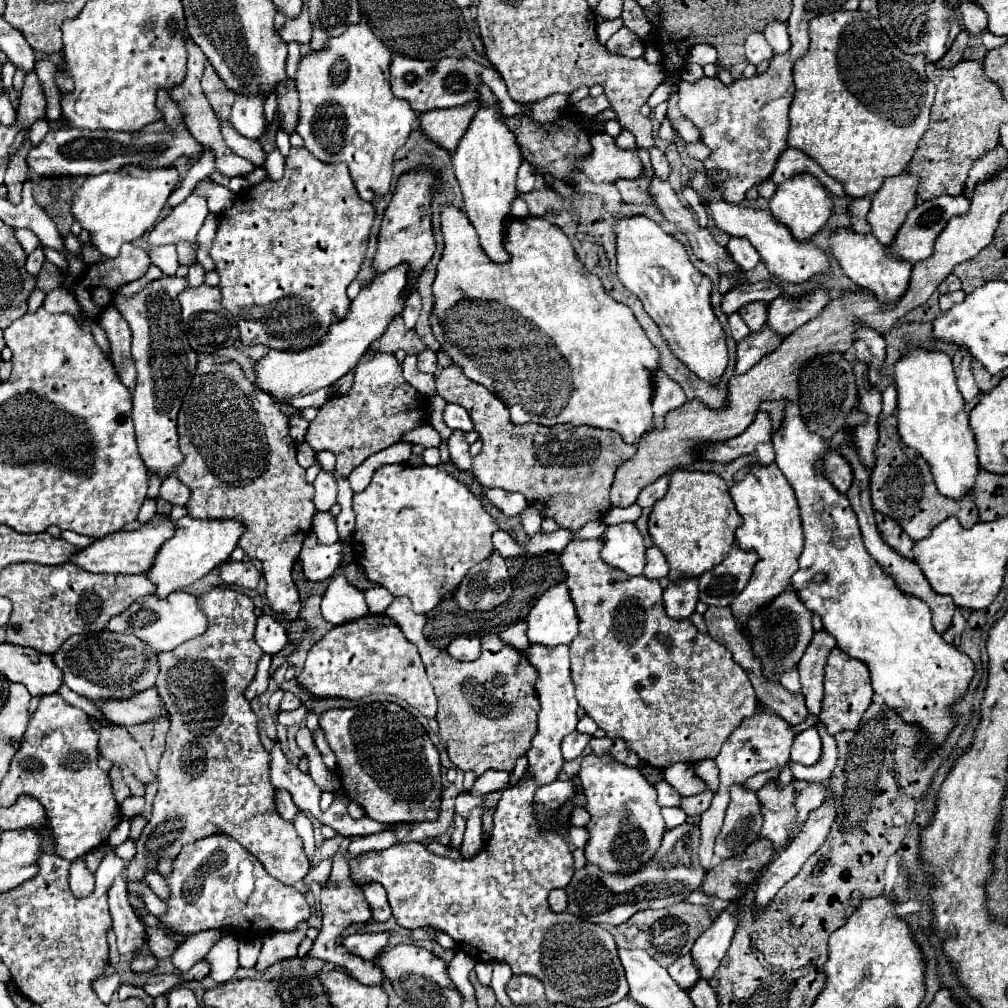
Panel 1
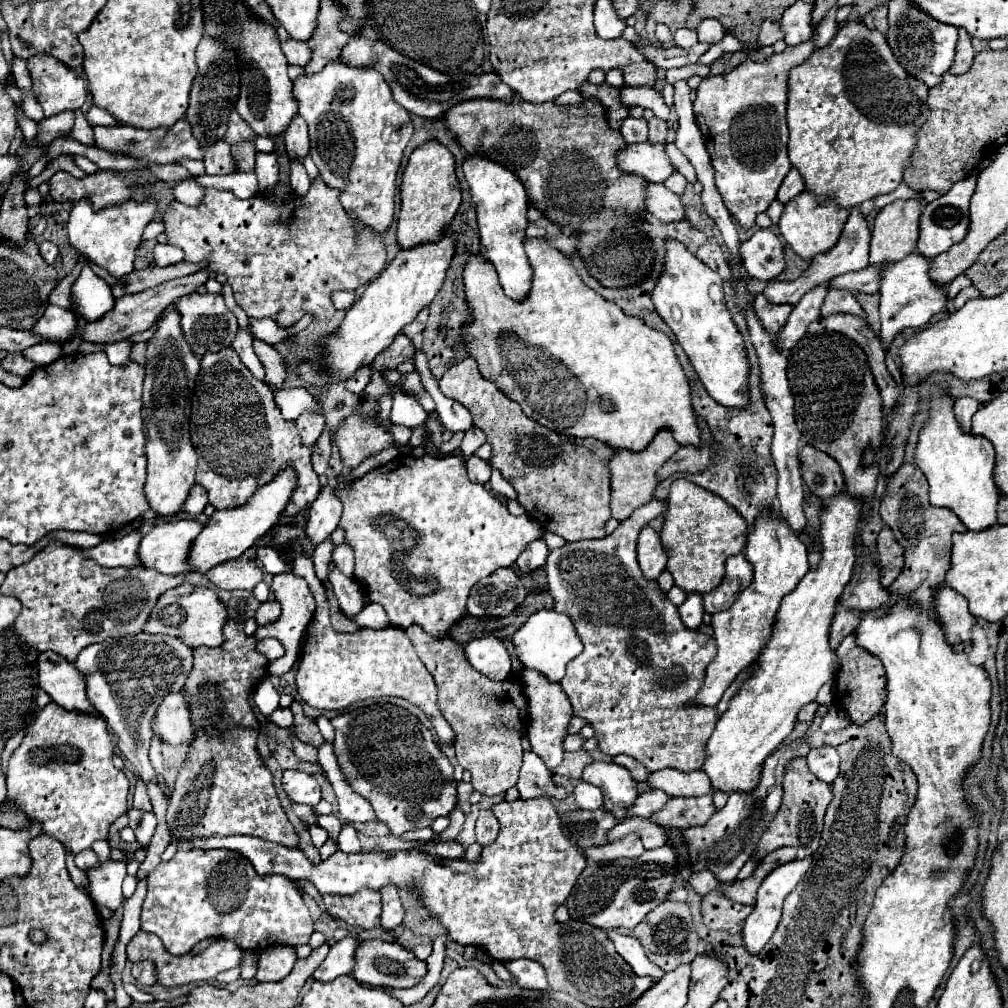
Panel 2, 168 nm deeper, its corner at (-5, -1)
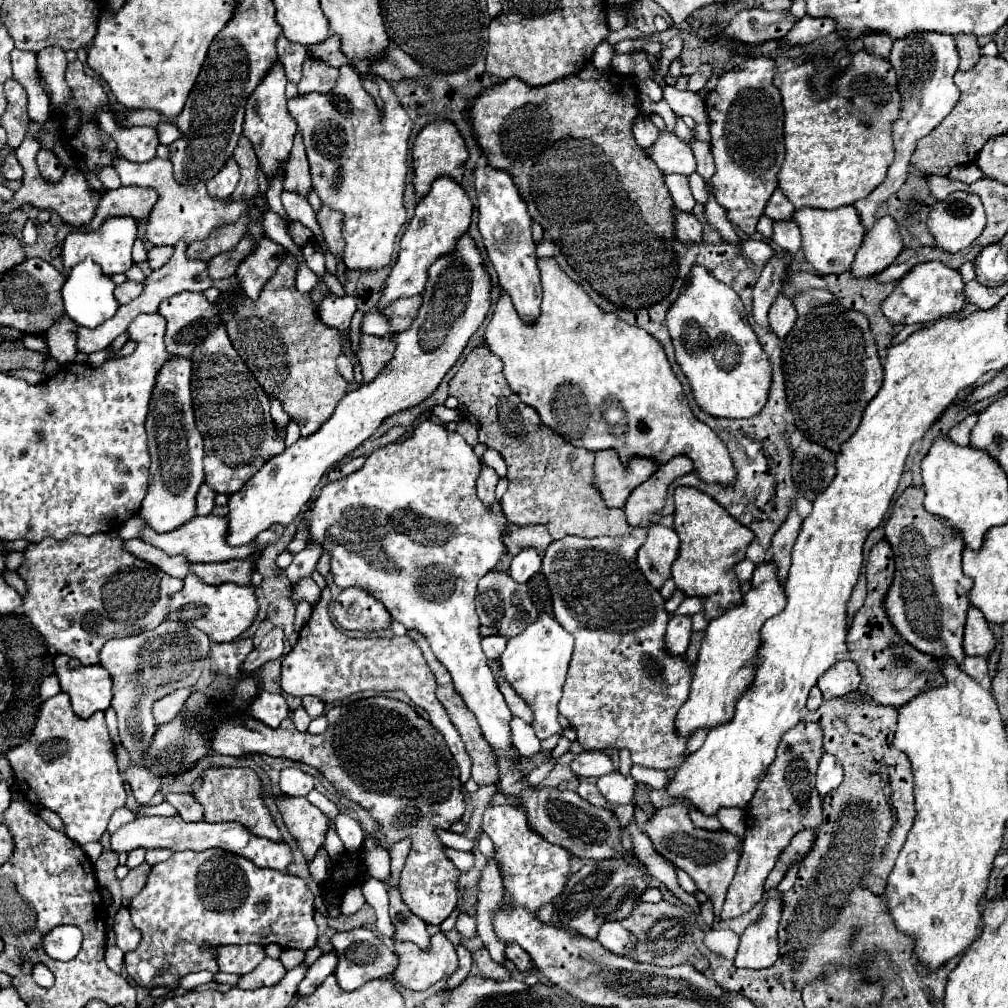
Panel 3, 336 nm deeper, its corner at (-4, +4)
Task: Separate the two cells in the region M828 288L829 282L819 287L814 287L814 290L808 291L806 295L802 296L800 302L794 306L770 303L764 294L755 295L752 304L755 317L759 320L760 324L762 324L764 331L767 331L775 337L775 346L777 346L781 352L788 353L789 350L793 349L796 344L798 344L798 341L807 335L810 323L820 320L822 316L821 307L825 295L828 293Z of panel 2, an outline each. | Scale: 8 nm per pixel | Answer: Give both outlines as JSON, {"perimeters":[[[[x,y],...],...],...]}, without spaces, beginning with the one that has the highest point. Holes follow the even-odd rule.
{"perimeters":[[[[829,282],[814,287],[802,296],[800,302],[794,305],[788,320],[775,337],[775,346],[783,353],[793,349],[802,337],[807,335],[810,323],[820,320],[821,307],[828,293]]],[[[756,294],[752,306],[755,317],[762,324],[764,331],[772,336],[779,333],[793,308],[788,304],[770,303],[764,294]]]]}

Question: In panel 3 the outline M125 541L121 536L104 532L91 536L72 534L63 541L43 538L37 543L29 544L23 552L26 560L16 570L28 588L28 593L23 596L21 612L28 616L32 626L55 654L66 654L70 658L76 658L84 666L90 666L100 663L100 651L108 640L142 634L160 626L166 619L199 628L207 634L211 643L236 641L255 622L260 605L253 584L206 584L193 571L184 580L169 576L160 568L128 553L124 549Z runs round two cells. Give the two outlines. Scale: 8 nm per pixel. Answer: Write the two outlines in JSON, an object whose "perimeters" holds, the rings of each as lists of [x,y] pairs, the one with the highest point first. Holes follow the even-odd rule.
{"perimeters":[[[[100,532],[92,534],[91,536],[82,536],[80,534],[72,534],[63,541],[55,540],[55,538],[46,537],[37,543],[31,543],[27,546],[27,549],[23,552],[24,564],[16,570],[20,576],[26,582],[28,593],[24,595],[23,605],[21,612],[31,620],[32,626],[43,636],[45,641],[48,642],[49,647],[55,654],[66,654],[70,658],[76,658],[84,664],[84,666],[90,666],[96,663],[100,663],[100,651],[103,649],[103,645],[113,638],[123,638],[126,636],[133,636],[142,634],[147,630],[153,630],[156,626],[160,626],[161,622],[168,619],[168,611],[170,611],[170,603],[172,594],[179,592],[184,586],[184,580],[164,574],[160,568],[153,566],[149,562],[144,562],[140,558],[136,558],[133,554],[128,553],[128,550],[124,549],[124,542],[126,540],[121,536],[112,536],[110,533]]],[[[190,571],[184,579],[183,588],[172,594],[168,619],[199,628],[207,634],[211,643],[230,643],[236,641],[255,622],[259,608],[256,587],[253,584],[206,584]]]]}

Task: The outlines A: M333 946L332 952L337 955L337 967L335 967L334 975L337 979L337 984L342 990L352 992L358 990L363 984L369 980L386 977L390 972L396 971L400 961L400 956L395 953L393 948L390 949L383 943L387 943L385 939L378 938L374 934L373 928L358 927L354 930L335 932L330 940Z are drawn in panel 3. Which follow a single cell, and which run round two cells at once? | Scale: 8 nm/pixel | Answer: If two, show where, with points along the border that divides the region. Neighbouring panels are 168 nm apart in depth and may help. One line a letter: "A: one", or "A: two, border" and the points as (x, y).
A: one

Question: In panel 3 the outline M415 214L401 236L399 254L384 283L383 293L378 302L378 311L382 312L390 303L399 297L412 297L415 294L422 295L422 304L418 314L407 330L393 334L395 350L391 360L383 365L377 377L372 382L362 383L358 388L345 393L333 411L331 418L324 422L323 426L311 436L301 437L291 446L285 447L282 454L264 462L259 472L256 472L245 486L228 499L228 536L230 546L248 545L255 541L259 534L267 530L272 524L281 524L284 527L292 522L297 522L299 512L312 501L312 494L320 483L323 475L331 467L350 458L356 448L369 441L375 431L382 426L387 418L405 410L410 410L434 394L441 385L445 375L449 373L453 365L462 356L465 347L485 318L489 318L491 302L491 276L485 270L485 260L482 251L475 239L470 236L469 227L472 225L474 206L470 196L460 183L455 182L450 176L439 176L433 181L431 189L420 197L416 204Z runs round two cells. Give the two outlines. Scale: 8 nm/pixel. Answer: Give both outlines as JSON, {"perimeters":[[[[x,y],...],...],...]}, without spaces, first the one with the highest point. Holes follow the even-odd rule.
{"perimeters":[[[[439,176],[433,181],[431,189],[420,197],[416,204],[415,214],[401,236],[399,254],[384,283],[383,293],[378,302],[378,311],[382,312],[390,303],[399,297],[422,295],[428,280],[429,267],[437,258],[455,249],[457,238],[467,233],[472,225],[474,206],[470,196],[460,183],[450,176]]],[[[470,231],[457,238],[455,249],[437,258],[431,264],[418,314],[407,330],[393,334],[395,342],[393,356],[387,364],[383,365],[377,377],[372,379],[372,382],[362,383],[358,388],[345,393],[335,407],[331,418],[328,418],[327,422],[315,431],[315,434],[299,438],[291,446],[285,447],[282,454],[276,454],[275,457],[264,462],[259,472],[256,472],[239,492],[230,495],[227,503],[229,511],[226,515],[228,517],[228,545],[248,545],[272,524],[281,524],[285,527],[292,522],[297,522],[299,512],[303,511],[304,507],[312,501],[313,490],[331,467],[350,458],[356,448],[360,448],[363,443],[369,441],[375,431],[382,426],[384,420],[403,410],[414,408],[434,394],[445,375],[459,360],[459,356],[462,356],[471,337],[478,332],[485,318],[491,316],[489,309],[492,305],[492,282],[489,272],[485,269],[482,251],[479,251],[475,239],[470,236]]]]}

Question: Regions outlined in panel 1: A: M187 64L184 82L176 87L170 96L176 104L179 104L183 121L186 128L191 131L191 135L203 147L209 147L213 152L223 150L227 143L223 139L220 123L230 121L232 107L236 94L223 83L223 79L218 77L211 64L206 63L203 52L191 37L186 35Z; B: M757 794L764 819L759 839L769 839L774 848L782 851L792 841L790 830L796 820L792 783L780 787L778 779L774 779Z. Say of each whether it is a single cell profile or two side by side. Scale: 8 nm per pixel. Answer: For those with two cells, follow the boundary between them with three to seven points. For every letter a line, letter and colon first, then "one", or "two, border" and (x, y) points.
A: two, border (206, 63), (200, 80), (201, 89), (211, 111), (220, 122)
B: one

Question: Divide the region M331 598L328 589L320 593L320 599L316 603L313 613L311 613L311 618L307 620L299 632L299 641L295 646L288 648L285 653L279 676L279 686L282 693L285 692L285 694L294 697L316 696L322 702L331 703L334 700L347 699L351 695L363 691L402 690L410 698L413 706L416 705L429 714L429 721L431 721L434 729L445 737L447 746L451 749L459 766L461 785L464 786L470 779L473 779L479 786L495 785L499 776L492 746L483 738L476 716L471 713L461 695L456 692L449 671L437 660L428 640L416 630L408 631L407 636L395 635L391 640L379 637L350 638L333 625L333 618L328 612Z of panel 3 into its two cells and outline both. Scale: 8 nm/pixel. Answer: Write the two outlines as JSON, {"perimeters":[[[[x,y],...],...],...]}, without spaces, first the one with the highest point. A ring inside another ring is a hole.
{"perimeters":[[[[328,589],[320,593],[311,618],[299,632],[299,641],[285,653],[279,676],[282,693],[294,697],[316,696],[322,702],[331,703],[363,691],[402,690],[410,698],[413,706],[416,705],[429,714],[429,721],[434,729],[445,737],[447,746],[459,766],[460,781],[464,786],[470,780],[472,761],[457,727],[452,724],[443,704],[437,699],[437,681],[418,644],[409,635],[395,635],[391,640],[346,636],[333,625],[333,618],[328,612],[331,598]]],[[[416,630],[408,631],[408,635],[418,644],[423,653],[423,657],[425,657],[427,665],[431,668],[432,674],[435,676],[437,681],[437,699],[441,704],[443,704],[449,719],[451,719],[452,724],[457,727],[457,731],[459,732],[459,735],[461,735],[461,739],[463,739],[467,754],[469,754],[472,761],[470,779],[473,779],[473,781],[479,786],[490,784],[495,785],[499,779],[495,755],[492,751],[492,746],[490,746],[490,744],[486,742],[485,738],[483,738],[483,734],[479,727],[479,722],[477,722],[476,716],[471,713],[471,710],[467,708],[465,701],[461,698],[461,695],[456,692],[451,676],[449,675],[449,671],[445,668],[445,666],[443,666],[443,664],[441,664],[441,662],[439,662],[439,660],[437,660],[437,657],[432,651],[428,640],[425,639],[422,634],[417,633]]]]}

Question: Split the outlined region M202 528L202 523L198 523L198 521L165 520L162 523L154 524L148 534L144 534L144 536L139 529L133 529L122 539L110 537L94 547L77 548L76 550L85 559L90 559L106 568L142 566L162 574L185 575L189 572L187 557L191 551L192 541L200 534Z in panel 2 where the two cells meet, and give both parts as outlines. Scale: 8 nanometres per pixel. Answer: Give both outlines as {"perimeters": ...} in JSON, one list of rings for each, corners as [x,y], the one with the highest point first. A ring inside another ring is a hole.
{"perimeters":[[[[165,520],[154,524],[139,543],[137,553],[140,566],[162,574],[187,574],[191,544],[202,528],[202,523],[187,520]]],[[[133,529],[122,539],[110,537],[94,547],[77,548],[76,550],[85,559],[90,559],[102,567],[132,568],[140,566],[137,550],[142,537],[142,532],[139,529]]]]}

